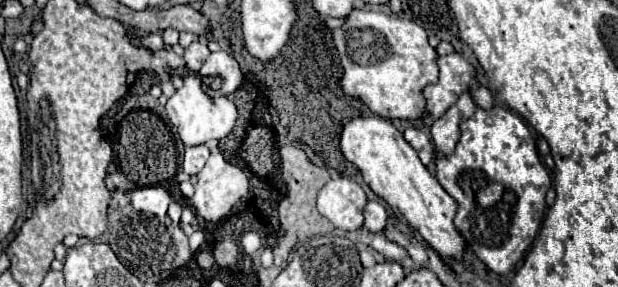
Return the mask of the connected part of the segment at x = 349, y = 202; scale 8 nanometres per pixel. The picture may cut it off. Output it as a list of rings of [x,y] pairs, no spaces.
[[[347,175],[331,179],[317,195],[319,213],[343,231],[355,231],[363,225],[365,203],[365,191]]]

